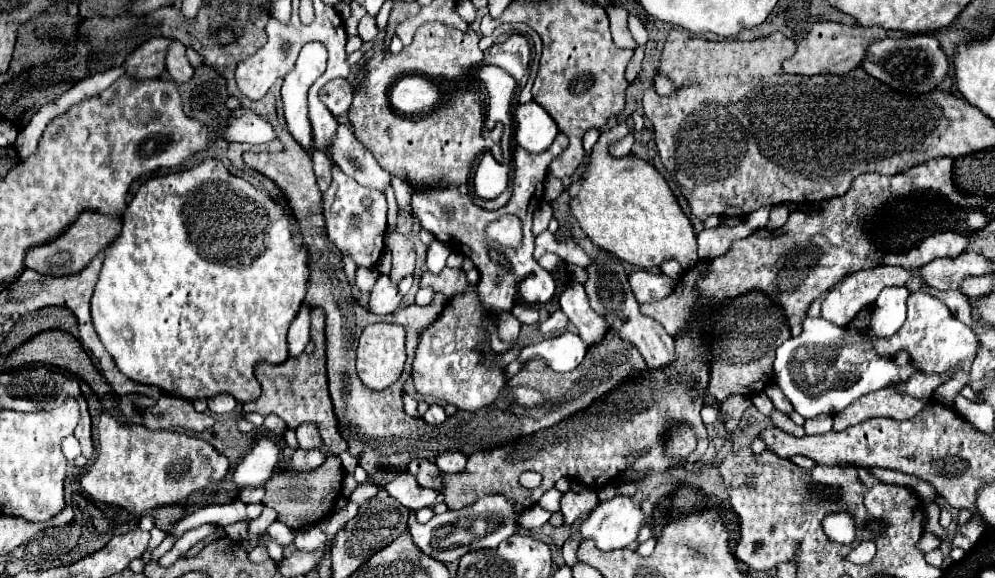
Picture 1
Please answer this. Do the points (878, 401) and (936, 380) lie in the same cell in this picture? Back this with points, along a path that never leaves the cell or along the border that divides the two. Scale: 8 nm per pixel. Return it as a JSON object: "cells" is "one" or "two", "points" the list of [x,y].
{"cells":"two","points":[[891,387],[893,390],[899,392],[899,394],[909,395],[911,398],[916,399],[929,400]]}

